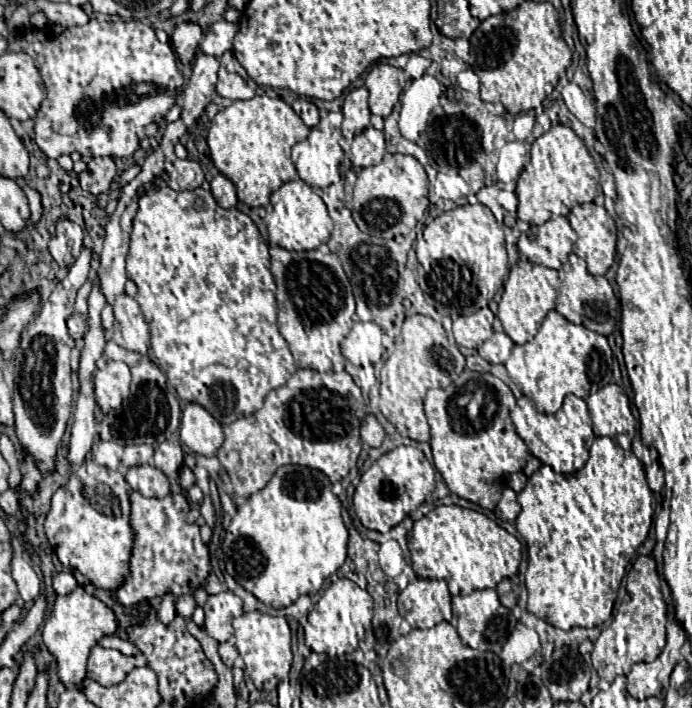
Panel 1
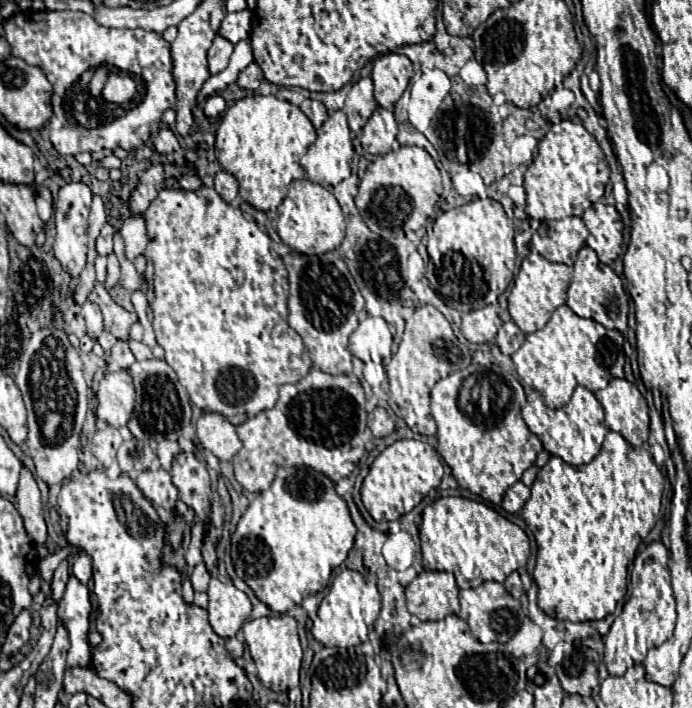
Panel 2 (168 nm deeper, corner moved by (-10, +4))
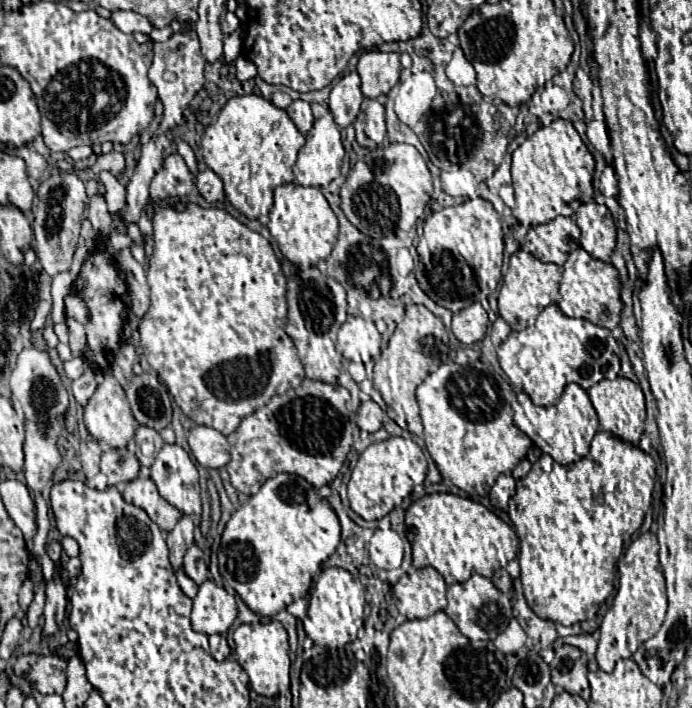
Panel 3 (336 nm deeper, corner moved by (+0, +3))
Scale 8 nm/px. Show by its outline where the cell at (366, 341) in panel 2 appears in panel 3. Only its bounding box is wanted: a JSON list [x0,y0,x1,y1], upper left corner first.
[336,316,380,370]

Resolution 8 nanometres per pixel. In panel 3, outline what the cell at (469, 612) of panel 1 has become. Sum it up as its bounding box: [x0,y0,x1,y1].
[446,574,512,640]

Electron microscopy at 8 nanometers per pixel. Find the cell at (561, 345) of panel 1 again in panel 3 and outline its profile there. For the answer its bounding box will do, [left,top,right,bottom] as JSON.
[498,306,616,406]

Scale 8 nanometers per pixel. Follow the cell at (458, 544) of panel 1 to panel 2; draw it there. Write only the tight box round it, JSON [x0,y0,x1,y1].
[420,497,530,589]

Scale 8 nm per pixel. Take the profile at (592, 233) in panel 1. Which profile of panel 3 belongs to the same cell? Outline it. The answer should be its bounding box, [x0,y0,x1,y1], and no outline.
[574,202,617,260]

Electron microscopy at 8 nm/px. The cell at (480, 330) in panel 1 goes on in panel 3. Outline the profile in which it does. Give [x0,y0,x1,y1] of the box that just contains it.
[452,302,488,344]

